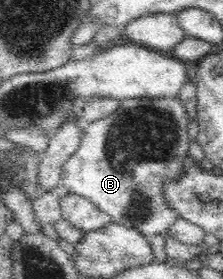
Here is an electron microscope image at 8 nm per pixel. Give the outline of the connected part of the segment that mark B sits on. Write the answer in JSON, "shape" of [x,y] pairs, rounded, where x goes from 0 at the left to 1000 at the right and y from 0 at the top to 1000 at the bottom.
{"shape":[[[803,344],[744,351],[596,351],[543,362],[538,391],[516,409],[502,409],[489,423],[457,423],[448,434],[381,448],[377,480],[363,495],[354,527],[332,541],[332,552],[318,552],[314,566],[287,581],[287,595],[278,595],[274,659],[305,677],[314,695],[345,695],[417,724],[422,735],[439,738],[439,749],[493,774],[502,799],[605,817],[659,853],[726,839],[744,857],[762,857],[762,828],[753,824],[762,824],[771,803],[807,781],[807,771],[753,735],[753,720],[744,720],[735,699],[726,699],[735,695],[726,674],[735,674],[735,652],[789,645],[789,638],[816,624],[816,609],[825,609],[825,573],[834,573],[834,559],[843,559],[843,534],[857,513],[852,498],[843,498],[843,444],[848,427],[839,398]]]}

